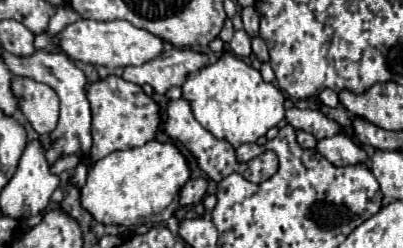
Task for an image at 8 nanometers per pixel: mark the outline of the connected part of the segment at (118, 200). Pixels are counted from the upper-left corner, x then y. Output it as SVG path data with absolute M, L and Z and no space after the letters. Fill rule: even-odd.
M151 140L139 148L117 150L109 156L97 160L87 174L87 184L81 188L81 204L93 218L101 224L123 224L123 226L139 226L139 224L159 224L169 220L179 206L179 190L187 184L191 170L187 166L187 158L173 142L157 142Z

